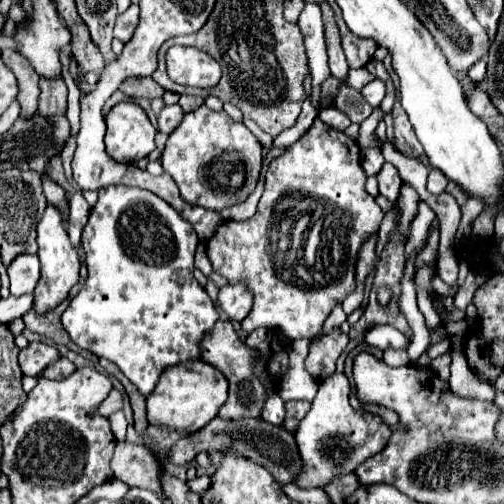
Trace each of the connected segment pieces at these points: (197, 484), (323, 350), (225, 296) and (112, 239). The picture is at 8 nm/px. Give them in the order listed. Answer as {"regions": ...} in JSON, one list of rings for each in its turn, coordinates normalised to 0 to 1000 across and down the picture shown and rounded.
{"regions":[[[[391,944],[391,948],[383,948],[379,956],[375,956],[375,968],[383,968],[383,976],[391,976],[395,984],[399,980],[407,980],[407,972],[419,964],[419,948],[415,944]]],[[[661,655],[633,679],[613,687],[613,706],[605,710],[605,734],[629,754],[645,754],[665,738],[665,718],[685,694],[692,671],[673,655]]],[[[478,563],[442,567],[431,587],[431,607],[438,611],[438,619],[450,623],[450,631],[458,639],[466,639],[466,635],[478,639],[494,623],[498,599],[502,595],[498,595],[494,579],[486,579],[486,571],[478,571]]],[[[208,369],[196,373],[196,397],[177,425],[161,472],[177,548],[161,579],[125,619],[125,651],[153,687],[224,718],[284,786],[296,786],[323,730],[395,710],[391,683],[435,627],[407,571],[383,552],[383,504],[395,480],[391,464],[371,437],[304,381],[280,381],[260,369]]]]}

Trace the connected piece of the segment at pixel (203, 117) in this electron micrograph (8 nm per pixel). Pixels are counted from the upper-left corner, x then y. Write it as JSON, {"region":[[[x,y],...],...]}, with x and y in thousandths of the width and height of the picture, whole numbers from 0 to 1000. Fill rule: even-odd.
{"region":[[[399,210],[387,222],[367,226],[359,246],[335,266],[319,321],[323,321],[323,337],[355,369],[359,393],[367,401],[395,405],[411,417],[442,417],[442,413],[486,401],[490,389],[502,381],[510,353],[514,353],[518,321],[522,321],[522,294],[518,294],[514,278],[486,254],[482,242],[462,242],[458,234],[450,234],[446,222],[423,222],[411,210]],[[423,298],[470,302],[470,317],[478,317],[478,325],[486,329],[486,357],[482,357],[478,373],[470,373],[470,377],[427,377],[427,373],[407,377],[403,373],[403,365],[395,361],[395,333],[399,333],[407,310]]]}

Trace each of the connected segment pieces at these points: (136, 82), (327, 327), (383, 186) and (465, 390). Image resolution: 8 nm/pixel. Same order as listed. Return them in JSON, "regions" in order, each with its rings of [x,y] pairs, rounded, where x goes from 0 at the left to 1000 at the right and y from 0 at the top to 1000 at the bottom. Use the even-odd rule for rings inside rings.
{"regions":[[[[252,155],[240,163],[236,179],[244,187],[252,187],[256,194],[319,194],[327,179],[315,175],[315,167],[308,167],[300,155]]],[[[669,603],[669,607],[659,615],[655,627],[643,639],[637,657],[617,675],[617,679],[625,679],[635,669],[657,659],[665,649],[677,647],[677,643],[687,635],[688,627],[681,615],[679,603]]],[[[764,321],[756,341],[748,345],[748,357],[752,357],[752,381],[760,389],[772,393],[772,401],[784,401],[788,397],[788,381],[792,381],[792,369],[796,369],[796,349],[792,349],[792,337]]],[[[899,698],[895,718],[895,750],[891,750],[895,778],[911,790],[938,790],[938,794],[978,794],[978,770],[954,758],[938,734],[927,726],[927,710],[919,698]]]]}

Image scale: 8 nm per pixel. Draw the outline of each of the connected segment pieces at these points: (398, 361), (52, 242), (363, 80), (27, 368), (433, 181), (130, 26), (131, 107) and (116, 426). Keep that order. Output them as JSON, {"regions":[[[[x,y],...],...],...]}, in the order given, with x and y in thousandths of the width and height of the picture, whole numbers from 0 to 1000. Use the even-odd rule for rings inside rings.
{"regions":[[[[768,690],[768,694],[760,694],[760,718],[764,718],[768,726],[800,726],[800,722],[812,722],[808,694]]],[[[97,405],[81,440],[73,444],[73,480],[77,480],[77,516],[81,516],[81,552],[73,560],[73,571],[65,579],[65,619],[85,627],[97,615],[113,611],[133,587],[137,575],[157,560],[157,504],[149,488],[141,484],[129,448],[121,440],[121,425]]],[[[720,131],[720,135],[708,135],[708,139],[692,139],[692,155],[688,155],[688,167],[716,179],[728,163],[740,159],[740,147]]],[[[62,679],[54,690],[38,698],[38,726],[50,746],[77,746],[113,710],[121,710],[121,702],[109,687],[85,679]]],[[[855,333],[855,341],[851,341],[847,377],[851,377],[855,385],[875,385],[875,341],[863,337],[863,333]]],[[[260,8],[252,24],[244,24],[244,28],[232,32],[228,75],[236,75],[240,83],[252,83],[264,71],[264,60],[272,52],[272,40],[276,40],[276,12],[272,8]]],[[[264,202],[228,206],[208,230],[212,306],[232,321],[276,321],[308,298],[308,254]]],[[[236,813],[236,817],[228,817],[224,825],[216,825],[216,837],[220,837],[220,853],[224,853],[228,869],[232,869],[236,877],[244,877],[244,873],[248,873],[248,849],[254,845],[254,837],[248,833],[248,825],[244,825],[244,817]]]]}

